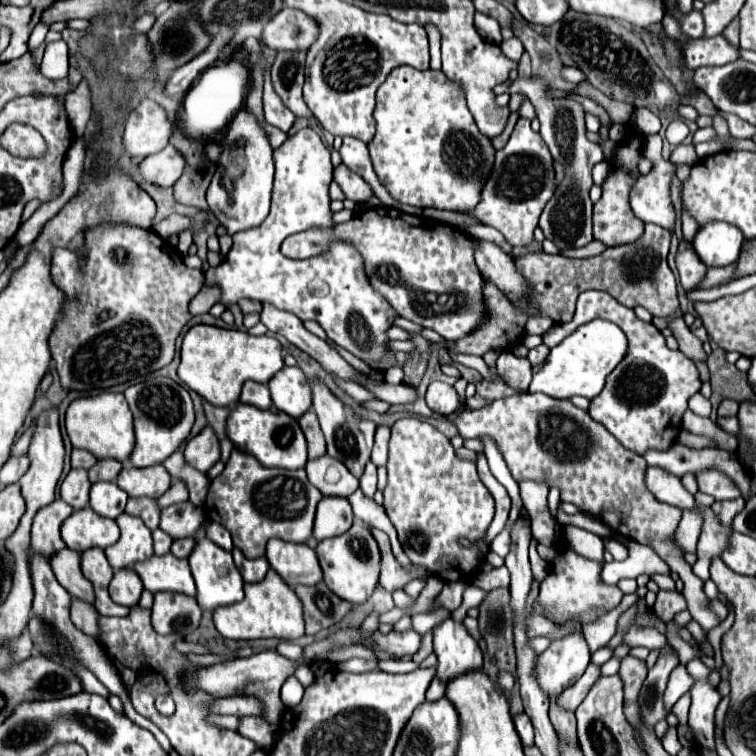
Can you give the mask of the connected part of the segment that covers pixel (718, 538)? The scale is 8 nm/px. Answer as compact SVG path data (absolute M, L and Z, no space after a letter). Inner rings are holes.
M703 507L699 513L703 517L703 529L697 543L697 563L693 565L693 571L697 577L707 581L711 561L727 549L731 532L718 521L711 507Z

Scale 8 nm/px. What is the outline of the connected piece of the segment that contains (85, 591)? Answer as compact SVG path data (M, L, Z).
M63 549L63 553L57 553L55 557L51 557L51 567L53 567L57 581L67 589L67 593L71 597L93 605L93 601L95 601L93 585L81 573L79 553L75 553L71 549Z

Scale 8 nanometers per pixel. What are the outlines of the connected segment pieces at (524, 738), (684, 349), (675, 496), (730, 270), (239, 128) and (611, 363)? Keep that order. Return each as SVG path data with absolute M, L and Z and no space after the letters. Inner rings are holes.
M519 713L515 719L515 731L521 739L521 743L527 747L527 745L533 745L533 725L531 725L531 719L525 715L525 713Z
M683 319L671 321L669 327L673 329L673 335L679 341L679 351L683 355L687 355L693 361L707 361L707 353L703 351L703 343L689 331L689 327L685 325Z
M659 467L647 469L647 487L663 503L675 505L679 509L697 509L695 497L681 485L681 479Z
M739 259L727 267L709 267L703 281L699 283L699 289L711 289L713 285L723 285L723 283L731 281L731 277L735 277L737 263L739 263Z
M241 109L237 113L237 117L231 121L225 139L229 141L229 145L233 145L237 139L245 141L243 151L247 157L247 167L245 167L245 173L233 183L233 189L225 189L221 185L223 169L219 167L209 189L207 189L207 203L209 203L209 209L213 211L215 219L219 221L219 225L225 227L227 235L233 237L239 231L247 231L247 229L261 225L269 213L271 189L273 189L273 157L271 157L273 149L269 145L265 131L261 129L261 123L255 121L255 117L251 117L251 113L247 113L245 109Z
M591 321L581 325L575 333L571 333L565 341L551 349L543 367L533 369L533 381L529 385L529 393L545 393L555 399L571 399L575 395L593 399L601 393L605 385L605 377L617 367L621 357L627 351L627 337L615 323L609 321Z

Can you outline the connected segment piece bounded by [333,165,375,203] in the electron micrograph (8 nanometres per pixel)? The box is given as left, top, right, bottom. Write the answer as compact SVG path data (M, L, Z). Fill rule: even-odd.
M339 165L333 171L333 179L339 183L345 197L355 203L367 203L375 195L371 185L363 177L359 177L357 173L351 173L345 165Z

